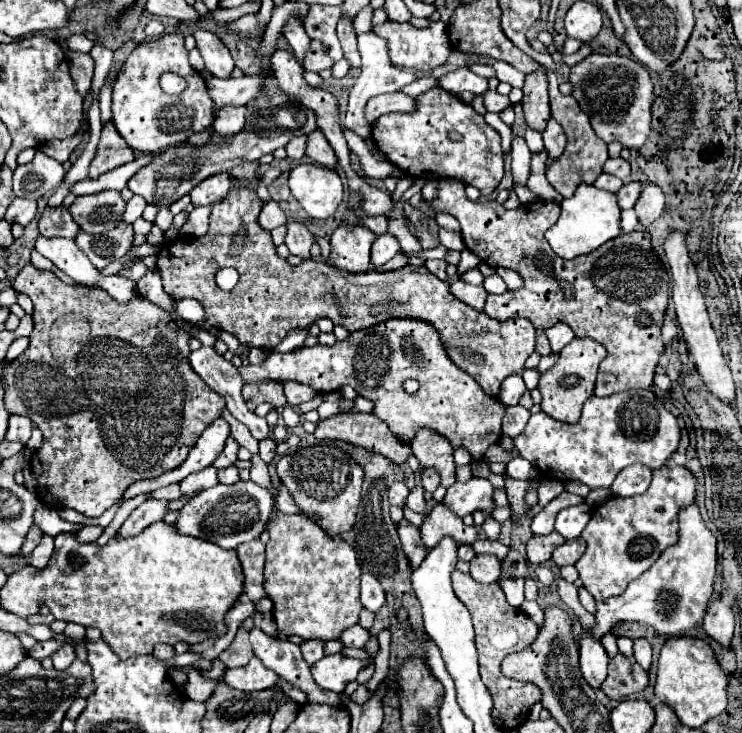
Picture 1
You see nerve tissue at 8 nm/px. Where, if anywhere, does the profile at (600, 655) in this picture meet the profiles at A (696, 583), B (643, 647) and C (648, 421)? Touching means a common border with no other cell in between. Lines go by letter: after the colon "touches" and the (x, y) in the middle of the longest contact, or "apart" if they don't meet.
A: touches (591, 636)
B: apart
C: apart

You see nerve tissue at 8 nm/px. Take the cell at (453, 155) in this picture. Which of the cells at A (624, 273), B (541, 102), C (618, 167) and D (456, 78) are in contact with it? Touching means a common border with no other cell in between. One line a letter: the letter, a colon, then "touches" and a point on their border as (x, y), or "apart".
A: touches (453, 178)
B: apart
C: apart
D: touches (448, 91)

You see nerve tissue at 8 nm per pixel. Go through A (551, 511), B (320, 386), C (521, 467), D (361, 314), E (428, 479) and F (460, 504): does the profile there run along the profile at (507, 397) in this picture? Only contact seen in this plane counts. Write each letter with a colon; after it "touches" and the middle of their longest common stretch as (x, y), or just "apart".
A: apart
B: touches (500, 401)
C: apart
D: touches (503, 380)
E: apart
F: apart

